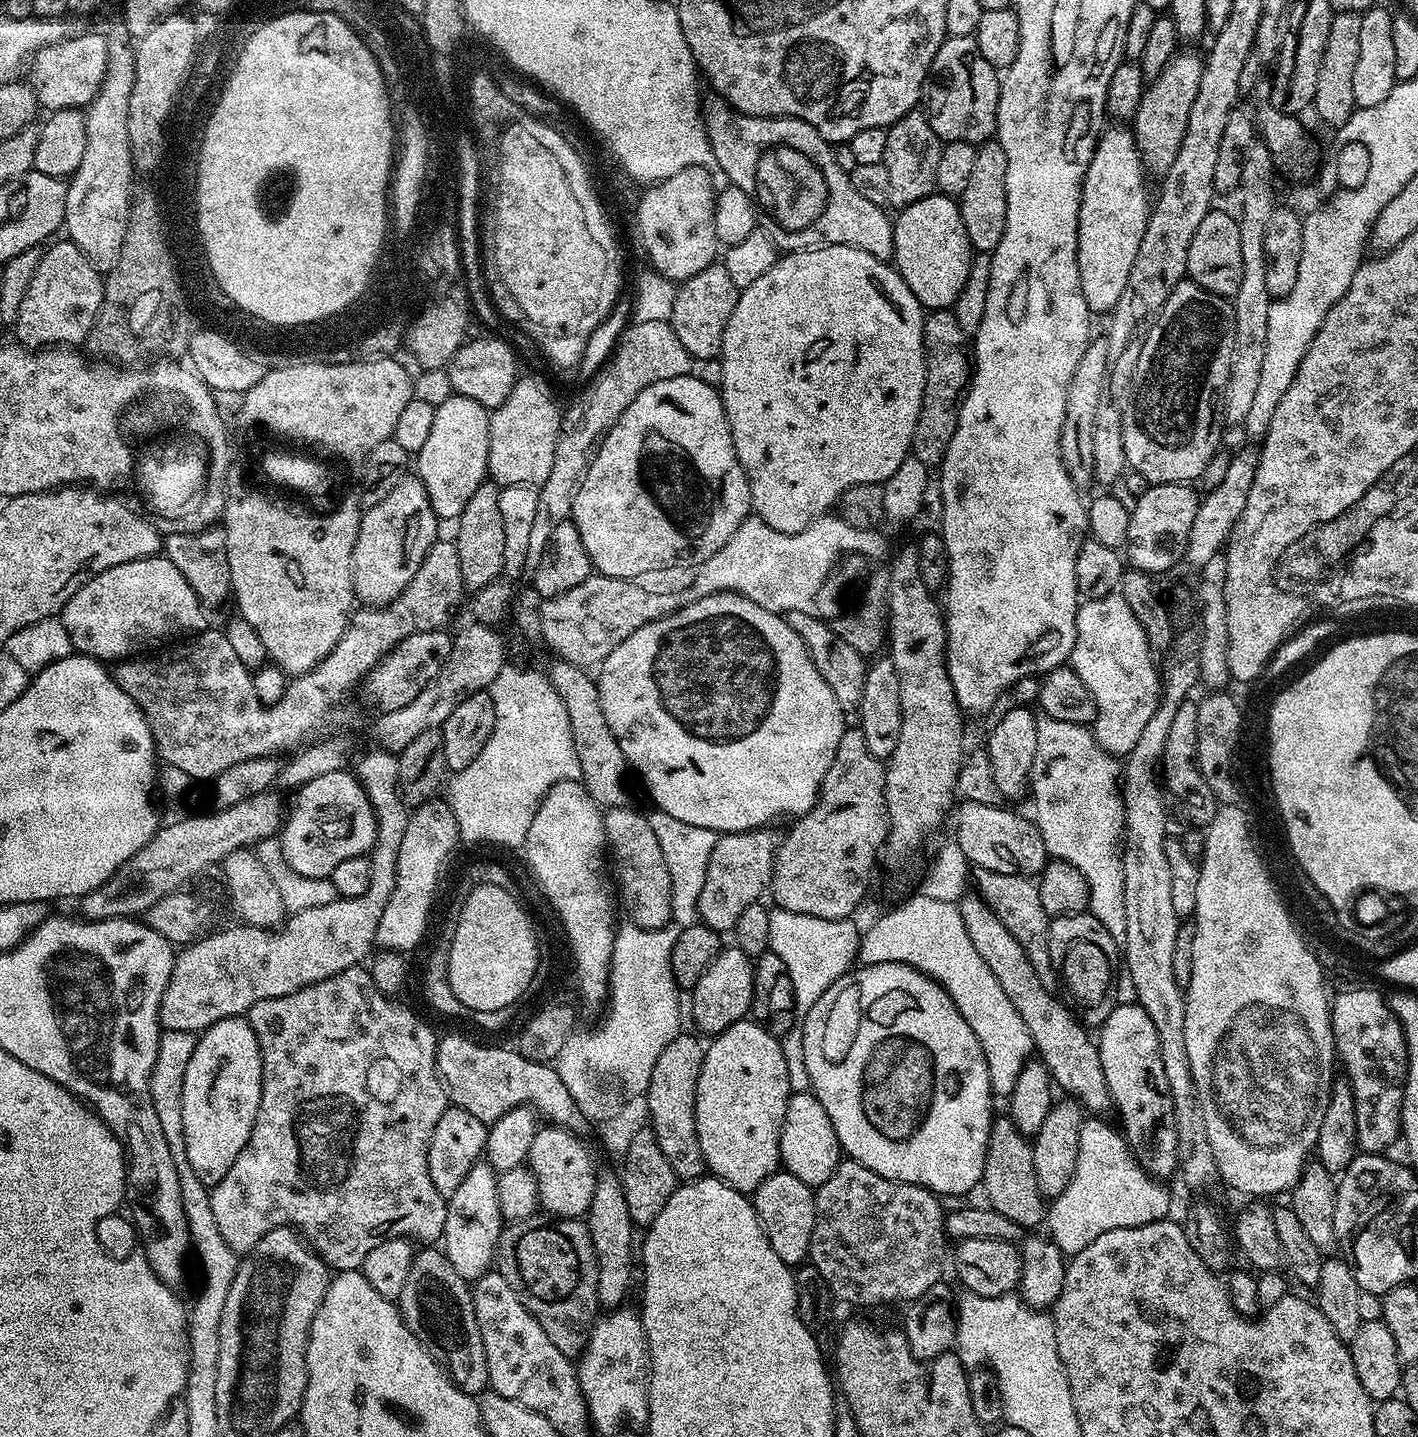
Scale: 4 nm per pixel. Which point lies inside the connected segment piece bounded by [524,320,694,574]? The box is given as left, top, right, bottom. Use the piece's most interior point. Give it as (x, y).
(647, 352)

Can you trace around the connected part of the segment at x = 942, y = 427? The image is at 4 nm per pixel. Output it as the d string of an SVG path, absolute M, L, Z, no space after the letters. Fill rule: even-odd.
M946 308L929 311L924 318L926 386L918 414L918 426L914 426L911 450L911 455L926 465L938 466L944 460L946 450L950 446L950 438L954 438L954 430L958 426L960 401L968 391L973 367L970 336L962 330L962 326L958 326L955 311Z

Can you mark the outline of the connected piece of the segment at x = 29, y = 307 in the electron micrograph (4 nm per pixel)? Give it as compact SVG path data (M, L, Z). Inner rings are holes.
M60 239L52 242L57 244L49 243L43 249L38 270L34 270L30 286L26 286L26 298L22 298L22 306L18 306L14 321L16 336L20 339L17 341L29 350L83 345L92 333L102 306L104 276L101 269L95 268L71 240Z

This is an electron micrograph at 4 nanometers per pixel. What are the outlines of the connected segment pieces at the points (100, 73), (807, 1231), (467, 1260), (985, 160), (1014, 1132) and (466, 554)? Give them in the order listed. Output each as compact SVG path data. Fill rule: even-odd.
M88 32L85 36L74 36L62 39L57 44L48 44L42 50L38 50L30 61L28 76L26 72L26 80L34 90L37 105L41 109L48 108L49 113L63 108L83 109L91 104L106 74L108 36L104 34L99 36L96 32Z
M777 1170L756 1187L750 1199L770 1246L774 1246L774 1254L778 1254L786 1265L803 1265L809 1259L808 1251L816 1221L816 1194L813 1188L794 1178L794 1174Z
M477 1162L470 1174L462 1178L462 1186L458 1186L456 1193L447 1197L448 1209L442 1251L450 1266L454 1266L454 1270L458 1270L463 1280L469 1282L475 1282L479 1276L489 1272L496 1258L496 1243L502 1227L497 1175L486 1162Z
M993 138L979 145L974 154L974 167L966 182L966 190L958 197L962 226L970 238L976 252L991 254L1002 242L1006 230L1006 150L1002 150L1000 141Z
M997 1115L992 1121L988 1149L984 1159L982 1189L988 1195L987 1207L998 1210L1010 1218L1021 1230L1036 1230L1046 1220L1046 1197L1038 1190L1038 1178L1034 1178L1034 1154L1032 1141L1014 1126L1011 1116Z
M485 482L474 490L466 510L462 510L455 525L454 543L458 550L458 562L462 565L462 582L465 589L475 590L487 586L505 575L506 537L502 534L502 509L498 506L500 488L495 483Z

